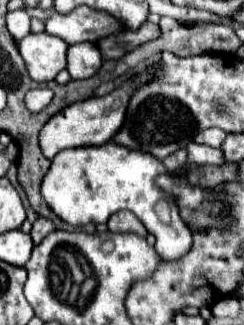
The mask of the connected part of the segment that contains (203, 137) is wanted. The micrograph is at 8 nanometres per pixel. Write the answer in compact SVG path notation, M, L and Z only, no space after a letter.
M207 128L207 130L201 130L193 140L199 142L199 144L209 144L209 146L219 148L219 146L223 144L225 136L227 136L227 134L225 134L223 130L219 130L219 128Z

